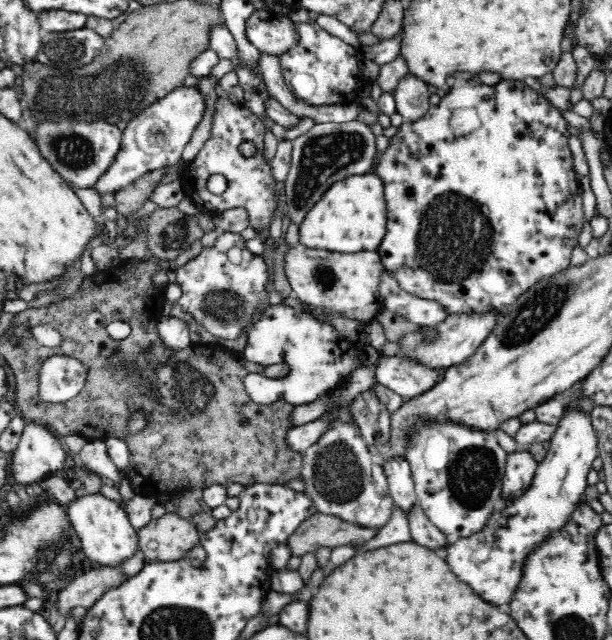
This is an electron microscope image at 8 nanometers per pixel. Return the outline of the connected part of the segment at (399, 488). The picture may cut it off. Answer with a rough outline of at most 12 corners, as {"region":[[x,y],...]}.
{"region":[[407,460],[383,465],[395,508],[408,516],[418,504]]}

